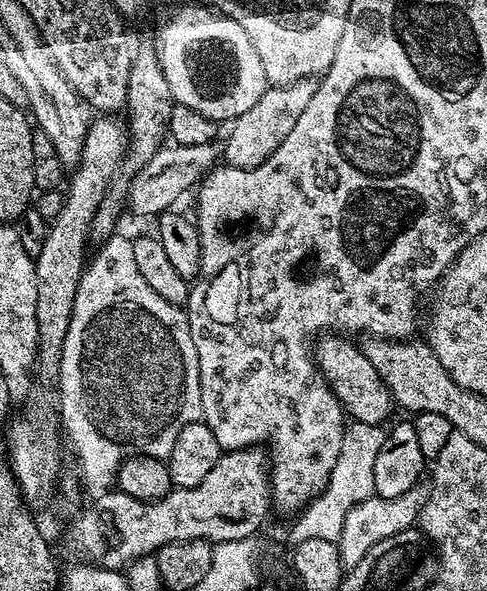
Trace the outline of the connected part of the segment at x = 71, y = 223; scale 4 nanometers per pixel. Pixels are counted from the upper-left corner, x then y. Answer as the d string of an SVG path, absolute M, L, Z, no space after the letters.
M99 115L94 118L87 126L85 143L81 151L79 164L74 166L72 175L65 185L65 196L61 211L50 222L45 243L41 243L41 251L34 257L35 275L37 277L37 335L39 336L39 355L38 360L43 361L51 367L58 366L63 358L63 348L65 347L65 335L69 331L69 319L73 315L73 303L77 295L79 280L83 278L84 268L89 260L87 245L89 246L89 234L93 215L101 201L101 195L105 195L105 187L109 187L109 179L119 169L119 164L123 161L123 155L129 148L129 134L122 120L116 119L111 115Z

